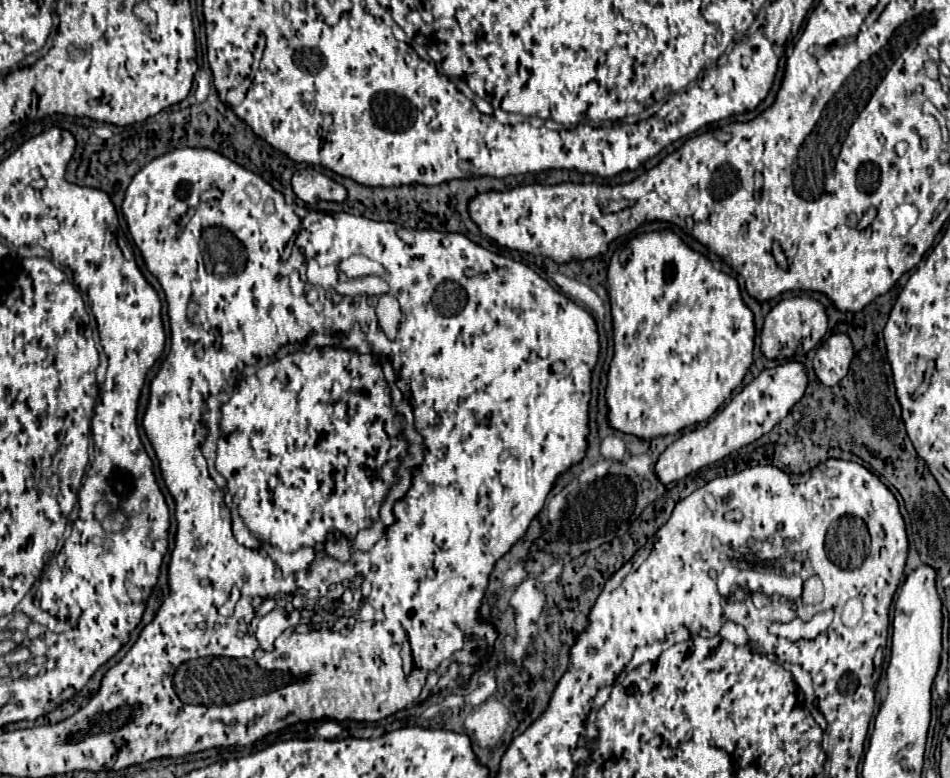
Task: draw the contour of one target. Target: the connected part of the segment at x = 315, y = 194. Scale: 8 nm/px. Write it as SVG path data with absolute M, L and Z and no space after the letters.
M313 167L301 169L293 175L293 191L305 203L317 203L317 201L343 203L347 199L347 191L343 185L321 175Z

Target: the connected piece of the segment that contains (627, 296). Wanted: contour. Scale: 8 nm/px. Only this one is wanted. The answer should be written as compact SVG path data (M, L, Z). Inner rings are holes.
M671 229L637 235L631 239L631 243L633 243L633 251L631 251L629 259L619 267L609 267L609 271L607 271L611 317L613 317L613 353L615 353L611 363L609 363L607 389L605 389L605 401L607 401L607 409L609 409L607 419L609 419L609 427L615 431L621 431L625 435L635 435L639 439L653 439L653 437L661 437L661 435L673 435L689 425L707 421L731 397L733 389L743 381L747 369L753 363L755 323L753 323L751 309L745 305L745 301L741 297L741 289L739 289L737 279L723 273L723 271L717 271L705 255L693 251Z

